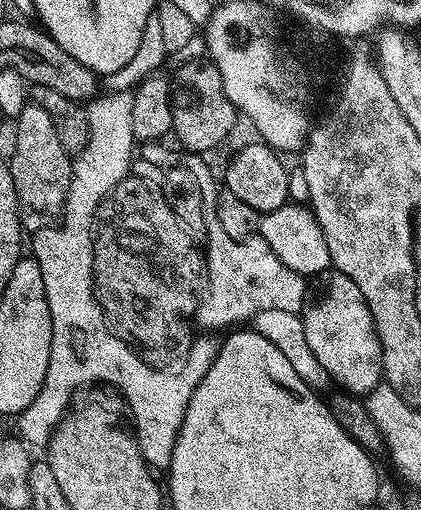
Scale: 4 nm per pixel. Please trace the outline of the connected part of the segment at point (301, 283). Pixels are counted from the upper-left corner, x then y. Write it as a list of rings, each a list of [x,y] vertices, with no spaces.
[[[147,141],[142,144],[141,157],[145,161],[155,162],[162,169],[169,167],[178,167],[180,163],[189,169],[189,173],[193,173],[193,177],[197,177],[197,185],[201,189],[201,197],[203,198],[203,212],[205,213],[205,229],[207,237],[205,240],[205,291],[199,307],[195,310],[193,320],[194,326],[199,327],[200,332],[215,333],[211,331],[219,331],[222,327],[226,329],[234,328],[236,325],[243,325],[246,321],[254,320],[255,315],[267,309],[281,309],[284,312],[300,314],[303,309],[303,302],[307,296],[308,280],[304,276],[298,275],[293,269],[285,265],[273,249],[266,244],[260,234],[256,233],[250,239],[234,239],[229,237],[229,233],[225,233],[225,229],[221,229],[221,221],[217,221],[217,209],[215,208],[215,192],[217,184],[211,180],[211,171],[202,163],[200,156],[195,153],[184,154],[184,159],[179,159],[180,152],[178,150],[170,151],[164,144],[159,141]]]

